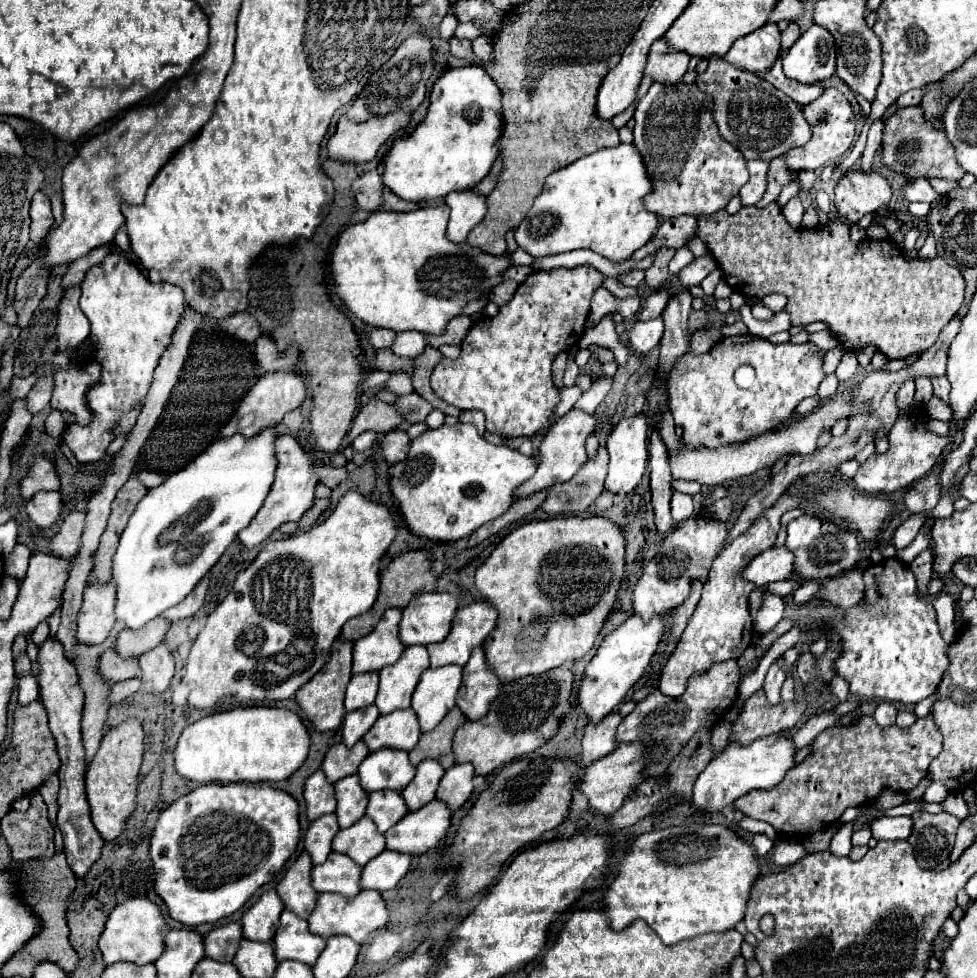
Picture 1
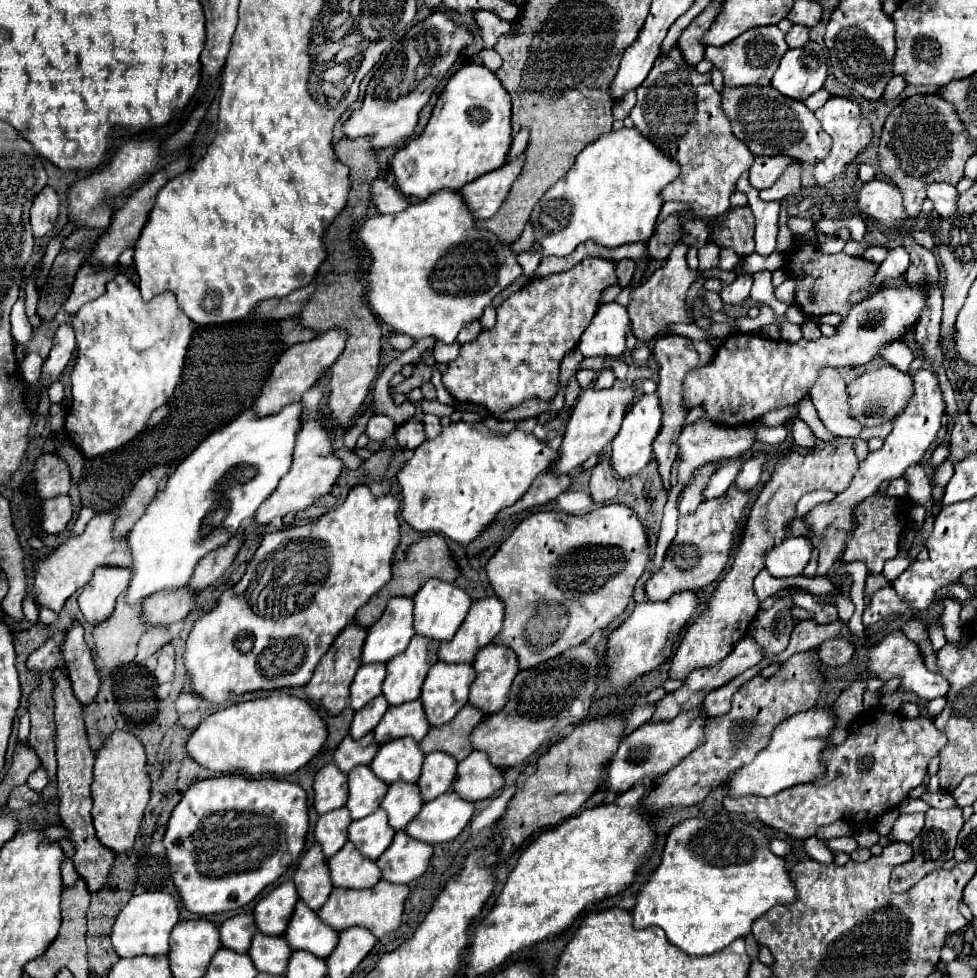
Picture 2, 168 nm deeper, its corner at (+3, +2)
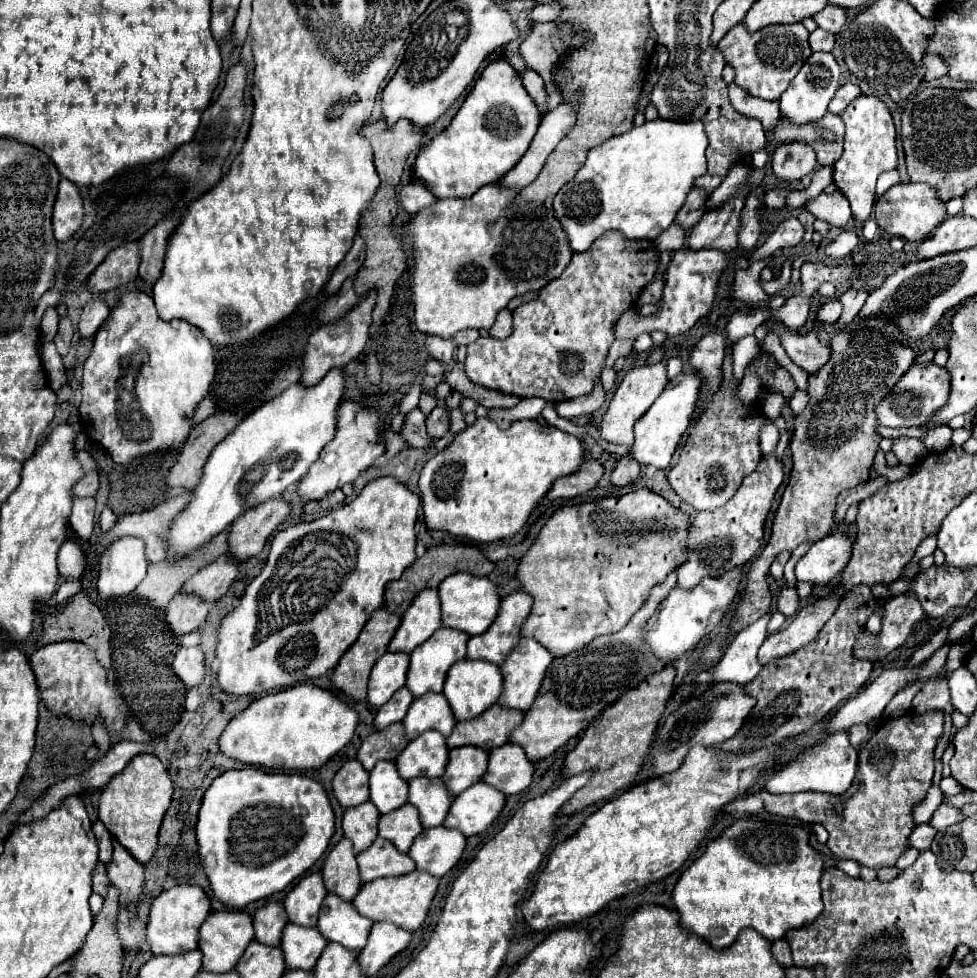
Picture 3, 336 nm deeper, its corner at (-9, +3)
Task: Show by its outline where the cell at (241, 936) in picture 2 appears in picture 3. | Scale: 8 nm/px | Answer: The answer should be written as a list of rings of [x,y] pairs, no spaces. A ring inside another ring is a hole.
[[[267,903],[253,915],[255,939],[263,945],[277,947],[281,943],[281,933],[287,925],[287,913],[281,903]]]

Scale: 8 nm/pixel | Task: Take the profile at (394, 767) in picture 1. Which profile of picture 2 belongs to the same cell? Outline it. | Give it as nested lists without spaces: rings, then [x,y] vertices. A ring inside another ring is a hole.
[[[399,738],[379,746],[369,768],[373,774],[385,784],[393,784],[397,780],[417,782],[421,774],[423,754],[413,738]]]

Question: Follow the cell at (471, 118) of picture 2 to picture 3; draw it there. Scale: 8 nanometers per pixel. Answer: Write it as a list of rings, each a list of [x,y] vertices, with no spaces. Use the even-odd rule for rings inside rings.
[[[505,59],[489,63],[453,117],[453,123],[425,145],[415,161],[415,179],[437,199],[467,199],[483,185],[497,183],[529,149],[541,113],[525,91],[521,75]]]

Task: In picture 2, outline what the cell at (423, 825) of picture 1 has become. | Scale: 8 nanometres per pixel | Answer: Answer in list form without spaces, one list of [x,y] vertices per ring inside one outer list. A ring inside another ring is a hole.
[[[445,792],[429,804],[423,804],[417,818],[413,818],[403,832],[419,842],[429,842],[431,846],[449,842],[469,824],[473,810],[473,802],[461,800],[455,792]]]

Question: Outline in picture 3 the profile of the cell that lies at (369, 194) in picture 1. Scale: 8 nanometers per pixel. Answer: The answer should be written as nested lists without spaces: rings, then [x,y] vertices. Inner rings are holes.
[[[415,181],[415,183],[405,185],[405,187],[399,191],[399,201],[401,201],[401,205],[405,207],[407,213],[415,215],[415,213],[419,213],[421,209],[433,205],[437,199],[431,195],[431,191],[429,191],[425,185],[421,185],[421,183]]]

